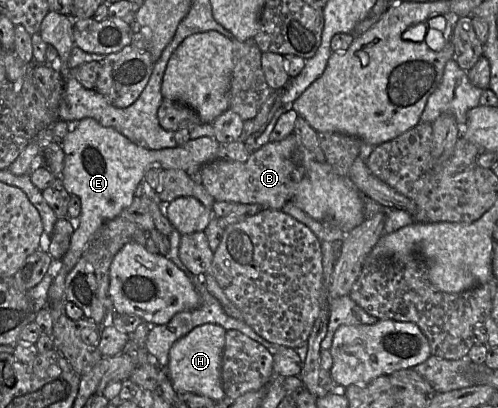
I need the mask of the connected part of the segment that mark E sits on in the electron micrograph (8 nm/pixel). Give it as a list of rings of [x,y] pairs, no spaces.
[[[84,118],[78,122],[69,122],[69,123],[75,123],[73,125],[73,130],[68,134],[67,138],[65,139],[63,143],[63,150],[65,153],[65,160],[64,160],[64,168],[62,170],[63,172],[63,184],[65,189],[69,192],[70,195],[76,195],[80,198],[81,200],[81,213],[79,216],[79,227],[74,231],[72,237],[71,237],[71,243],[70,247],[65,254],[65,256],[62,259],[62,267],[54,279],[52,285],[49,288],[49,293],[48,293],[48,303],[47,303],[47,308],[50,310],[50,313],[52,315],[53,321],[57,320],[58,317],[60,317],[62,314],[65,314],[65,304],[67,302],[66,300],[66,295],[65,295],[65,282],[67,275],[71,272],[71,270],[75,267],[75,265],[78,263],[78,261],[83,257],[84,251],[86,249],[86,246],[91,239],[91,237],[95,234],[95,232],[106,222],[118,217],[121,215],[121,213],[129,208],[134,200],[134,197],[136,196],[136,191],[140,183],[144,181],[144,175],[146,171],[151,168],[151,167],[163,167],[164,169],[180,169],[186,171],[190,176],[193,175],[194,173],[197,173],[200,171],[200,169],[206,165],[207,163],[214,161],[218,159],[218,151],[220,147],[220,143],[215,139],[215,138],[210,138],[210,137],[200,137],[196,139],[190,139],[186,144],[183,146],[177,146],[175,148],[166,148],[166,149],[161,149],[161,150],[151,150],[147,148],[140,147],[136,145],[135,143],[131,142],[126,136],[124,136],[122,133],[118,132],[116,129],[112,127],[105,127],[102,126],[98,121],[96,121],[93,118]]]

